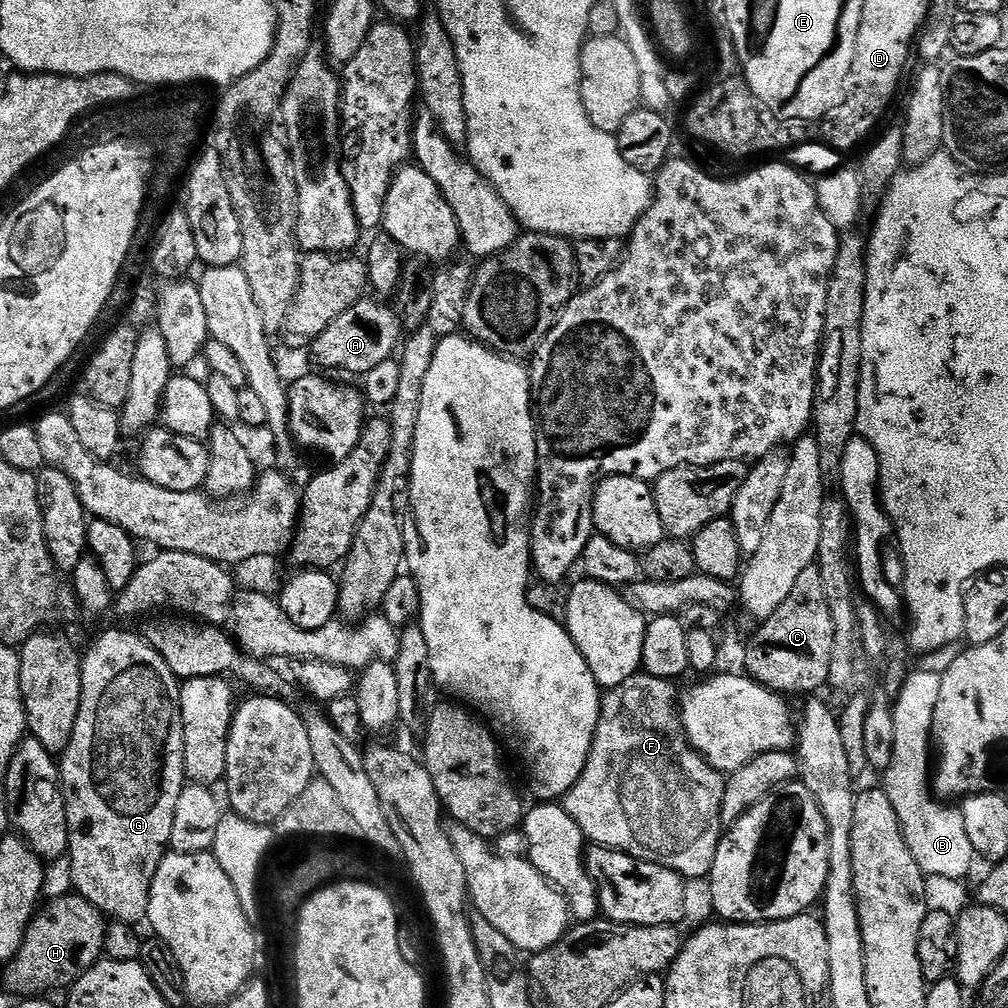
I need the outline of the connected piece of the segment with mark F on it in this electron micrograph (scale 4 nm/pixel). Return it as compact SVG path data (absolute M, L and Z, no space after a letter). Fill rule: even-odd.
M637 674L626 678L626 682L622 682L622 686L607 689L603 693L600 701L600 717L594 734L594 742L590 746L588 761L576 785L563 796L562 807L570 814L570 818L574 818L574 822L578 822L578 826L584 831L585 837L593 845L612 848L615 852L627 852L636 860L645 860L646 862L654 862L658 866L666 866L680 876L692 881L698 879L699 876L707 877L714 866L716 847L720 845L722 835L720 815L722 814L725 777L716 768L711 768L708 761L688 743L684 728L680 724L676 687L677 685L673 681L654 678L647 674Z

